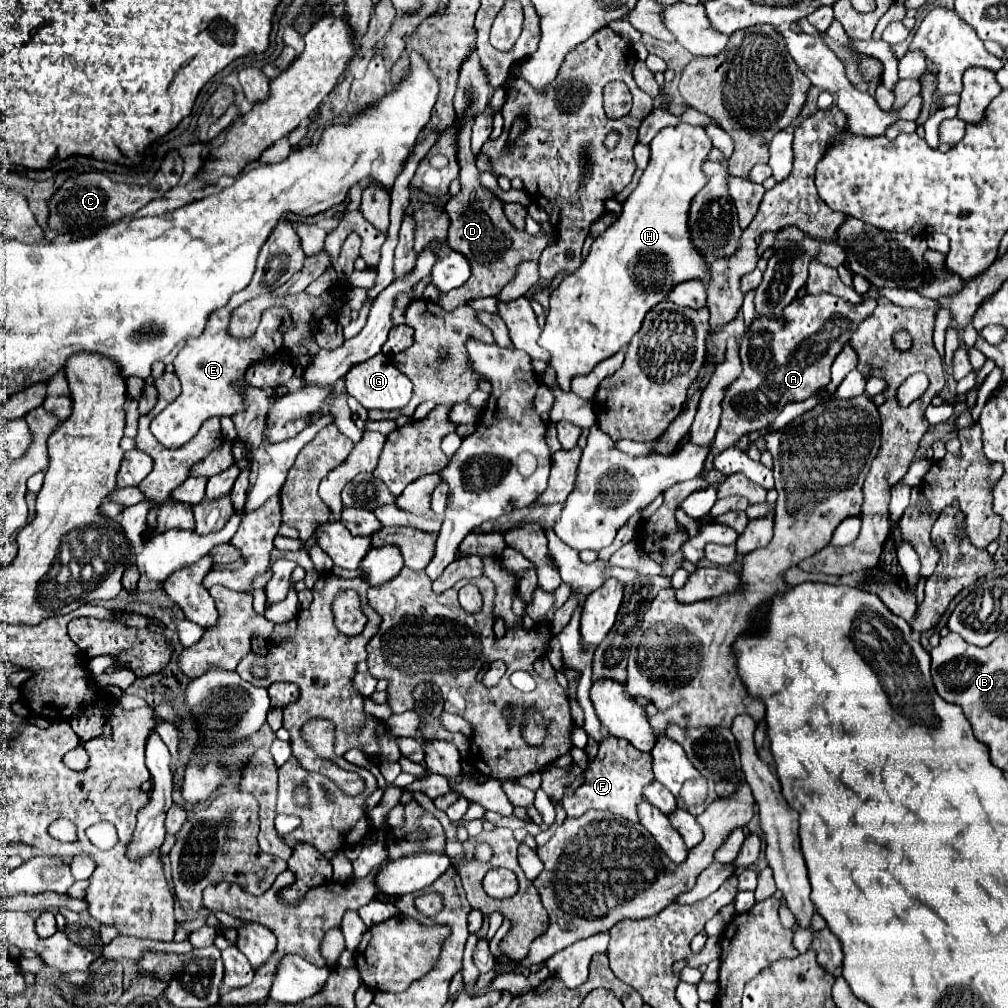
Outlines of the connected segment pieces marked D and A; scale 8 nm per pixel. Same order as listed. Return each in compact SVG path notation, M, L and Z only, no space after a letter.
M471 124L461 130L461 150L459 162L461 162L461 192L447 200L445 212L449 214L449 234L447 244L451 250L463 254L471 264L471 278L455 290L441 292L439 294L439 306L447 312L455 310L457 304L467 304L477 298L497 296L505 284L509 284L515 278L517 266L527 260L539 260L541 252L549 246L549 236L553 236L551 222L541 222L541 232L537 236L527 234L525 230L517 230L503 214L501 200L487 190L479 180L479 170L475 166L475 156L471 150Z
M817 294L795 298L779 320L755 320L741 344L743 372L725 394L721 424L713 440L713 456L733 446L741 436L767 428L785 404L807 400L815 390L829 384L833 360L875 306L867 296L861 306L853 306L833 294Z

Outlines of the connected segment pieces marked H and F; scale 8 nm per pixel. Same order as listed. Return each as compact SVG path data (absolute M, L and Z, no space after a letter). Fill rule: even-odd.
M679 122L675 126L663 128L651 142L649 164L637 188L623 202L621 216L593 242L583 266L575 274L565 276L551 294L549 314L539 344L551 352L551 366L557 372L557 384L563 392L569 392L571 380L577 374L589 374L601 360L625 348L631 342L631 338L639 332L645 314L657 302L661 302L673 286L689 280L701 280L709 284L711 266L691 240L689 206L693 196L707 184L707 176L701 170L701 164L707 160L711 148L713 148L711 138L707 136L703 126ZM643 268L663 268L663 270L661 272L657 270L657 278L649 280L647 274L645 276L641 274Z
M605 736L589 768L571 786L565 788L563 808L567 816L577 818L577 816L583 816L587 810L607 810L625 820L639 822L637 806L645 800L643 788L655 780L651 762L653 762L651 754L641 754L639 750L633 750L629 742L621 742L619 738Z

